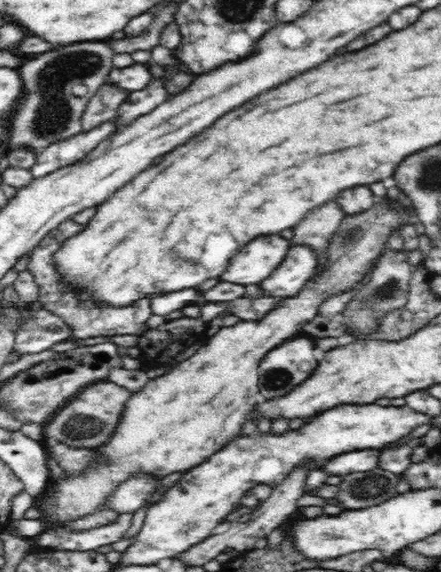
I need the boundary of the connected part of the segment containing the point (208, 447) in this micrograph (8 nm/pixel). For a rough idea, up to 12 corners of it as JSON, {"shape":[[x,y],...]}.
{"shape":[[346,214],[323,268],[128,399],[100,465],[46,491],[50,525],[205,462],[259,399],[260,359],[351,290],[417,217]]}

